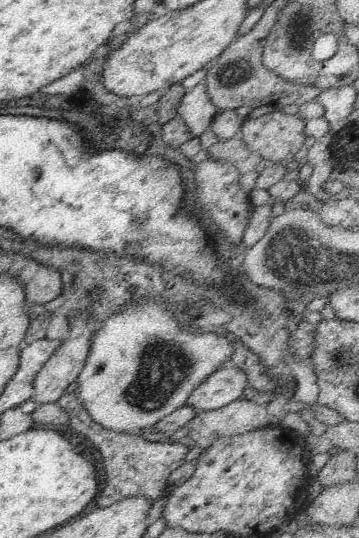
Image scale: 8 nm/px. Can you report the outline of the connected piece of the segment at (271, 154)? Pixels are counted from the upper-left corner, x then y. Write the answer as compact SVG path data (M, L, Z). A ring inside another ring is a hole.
M282 110L247 120L241 125L241 135L248 147L264 159L281 162L294 158L309 143L304 135L307 123L297 115Z

